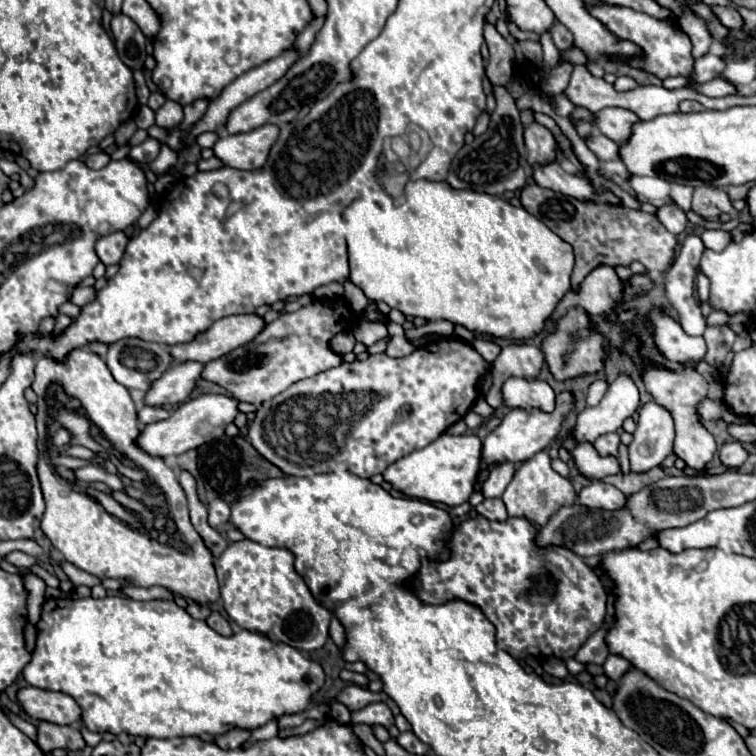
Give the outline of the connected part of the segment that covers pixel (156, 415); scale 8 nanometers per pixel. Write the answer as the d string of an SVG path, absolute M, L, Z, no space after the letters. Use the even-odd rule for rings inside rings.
M143 406L139 412L137 412L137 420L141 426L145 424L151 424L151 422L159 422L159 420L165 420L169 416L167 410L163 408L153 408L153 406Z

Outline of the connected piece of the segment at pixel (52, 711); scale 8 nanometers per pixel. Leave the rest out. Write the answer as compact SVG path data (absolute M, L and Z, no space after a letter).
M25 686L17 690L17 700L33 720L71 724L77 722L81 716L81 708L75 704L75 700L63 692L49 692L35 686Z

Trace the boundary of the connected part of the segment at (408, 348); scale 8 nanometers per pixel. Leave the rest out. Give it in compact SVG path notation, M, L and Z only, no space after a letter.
M389 324L389 344L387 344L387 350L385 354L391 356L391 358L399 358L399 356L409 356L415 348L405 340L405 332L401 326L395 326L395 324Z

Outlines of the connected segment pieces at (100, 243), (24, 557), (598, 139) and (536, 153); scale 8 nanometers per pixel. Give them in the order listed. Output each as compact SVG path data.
M113 232L109 236L103 236L101 240L97 240L97 256L99 260L109 266L109 264L117 264L125 252L127 246L127 236L123 232Z
M11 552L5 556L5 560L11 562L13 566L19 566L19 568L31 568L37 562L33 556L29 556L25 552Z
M599 134L599 136L589 136L587 140L587 146L593 150L593 154L599 158L599 160L621 160L621 156L617 156L619 152L619 144L609 140L607 136Z
M531 124L529 128L525 128L525 146L527 146L527 162L529 166L537 166L537 164L549 164L549 162L555 162L557 154L555 154L555 148L557 148L557 142L553 138L553 134L543 128L541 124Z

